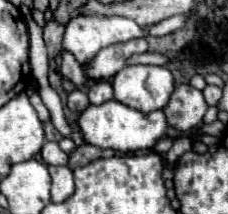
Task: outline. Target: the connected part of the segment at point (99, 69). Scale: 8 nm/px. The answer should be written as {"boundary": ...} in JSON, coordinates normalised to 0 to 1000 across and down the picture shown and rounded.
{"boundary":[[[636,168],[583,178],[539,206],[469,215],[452,234],[434,234],[408,280],[364,299],[364,336],[390,374],[478,374],[548,308],[548,280],[575,252],[618,252],[618,243],[645,243],[645,178]]]}

